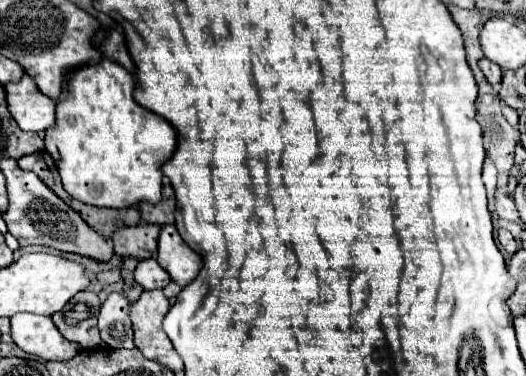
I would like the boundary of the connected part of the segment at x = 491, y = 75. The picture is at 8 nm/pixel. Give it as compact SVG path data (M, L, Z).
M481 59L479 61L479 69L483 71L483 75L485 75L485 79L491 83L491 85L499 85L501 83L501 77L503 77L503 71L501 71L501 67L499 65L493 65L489 59Z

